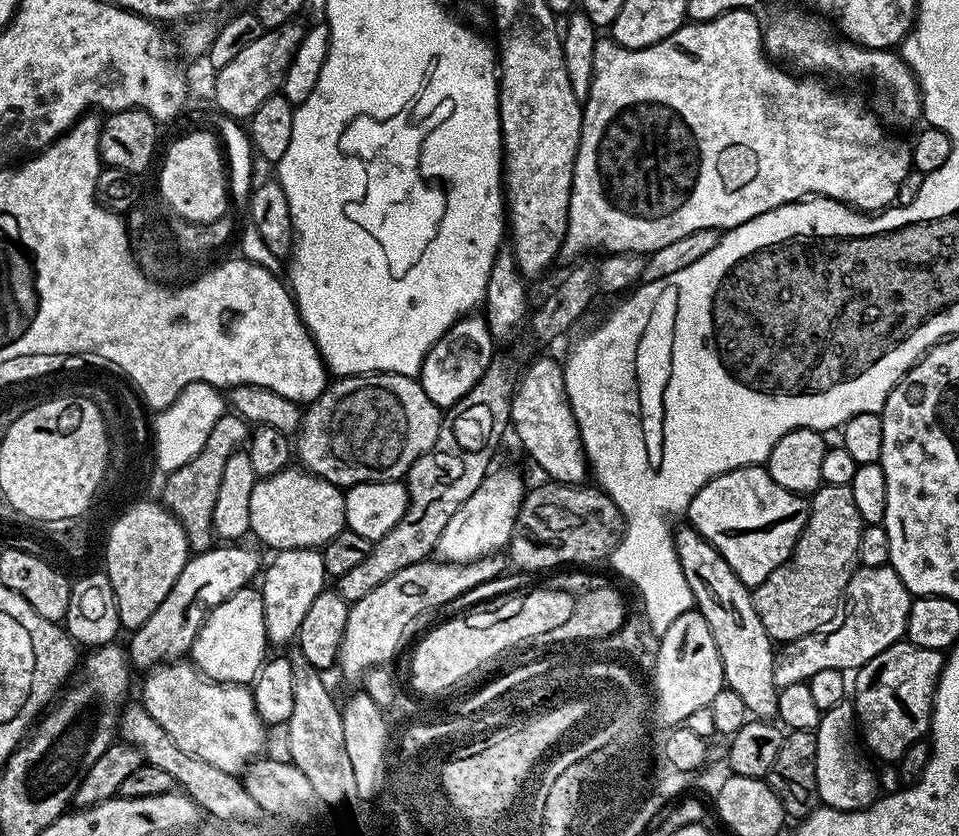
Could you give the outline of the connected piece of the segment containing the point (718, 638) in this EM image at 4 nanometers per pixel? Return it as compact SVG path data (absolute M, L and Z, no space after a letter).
M691 526L677 527L676 553L682 566L682 574L686 574L686 582L692 591L695 607L706 618L710 630L714 634L714 642L718 646L718 654L722 658L724 683L734 694L746 702L746 710L762 720L772 720L776 716L777 686L774 682L774 662L776 652L774 642L766 634L766 626L762 626L762 618L758 618L758 610L754 610L754 602L749 585L743 584L730 570L730 562L722 558L722 554L709 540L702 538Z

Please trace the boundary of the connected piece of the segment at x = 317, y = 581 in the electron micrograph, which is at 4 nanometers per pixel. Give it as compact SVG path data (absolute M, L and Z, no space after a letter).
M281 548L273 556L276 557L269 564L267 561L262 572L264 585L258 588L264 603L266 634L269 645L291 645L299 637L302 618L306 618L314 598L318 598L318 594L326 588L322 551L314 548Z

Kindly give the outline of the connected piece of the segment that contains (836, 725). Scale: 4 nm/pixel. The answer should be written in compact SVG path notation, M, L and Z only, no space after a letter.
M845 702L823 713L815 733L818 742L816 769L820 804L837 808L839 812L857 812L859 808L867 808L878 796L878 772L875 767L872 769L868 765L869 757L865 755L858 743L855 707Z

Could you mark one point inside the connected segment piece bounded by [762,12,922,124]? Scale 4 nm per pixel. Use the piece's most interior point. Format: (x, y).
(800, 43)

